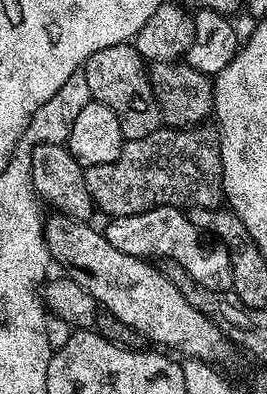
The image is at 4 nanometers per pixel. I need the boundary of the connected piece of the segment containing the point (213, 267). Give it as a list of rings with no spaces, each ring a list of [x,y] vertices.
[[[163,204],[161,208],[151,208],[129,216],[118,216],[109,219],[107,223],[108,225],[103,225],[102,231],[110,246],[118,246],[118,250],[131,252],[141,258],[171,257],[184,267],[190,278],[202,282],[202,286],[210,286],[210,290],[219,292],[228,292],[231,289],[230,254],[222,246],[204,248],[203,242],[200,241],[201,229],[192,225],[187,211],[173,208],[171,204]]]

